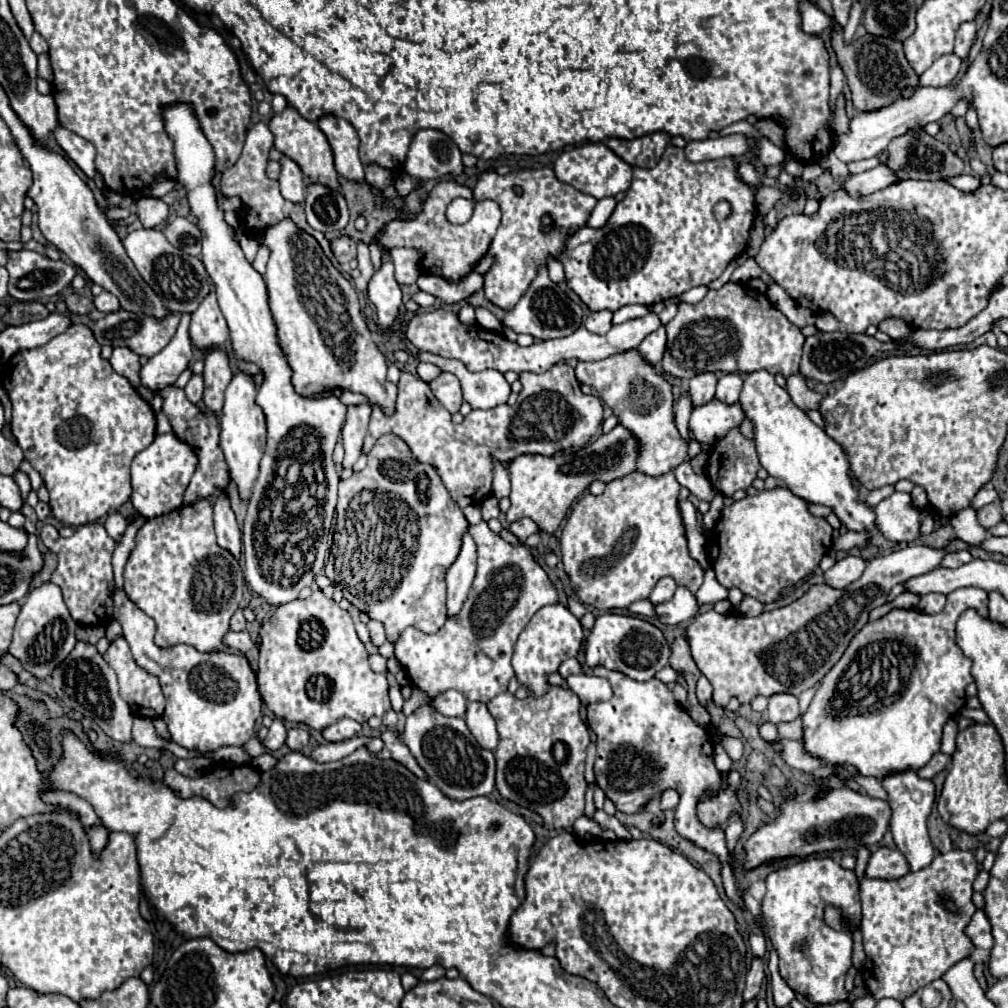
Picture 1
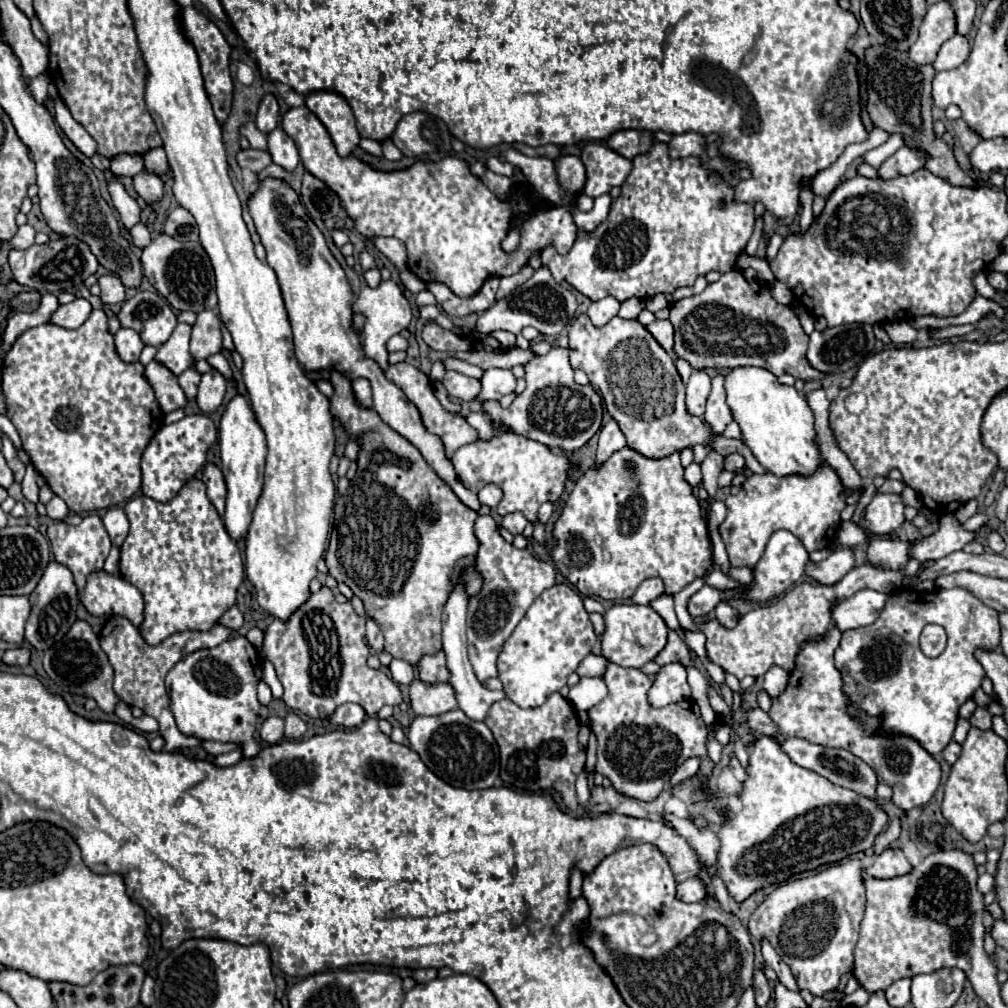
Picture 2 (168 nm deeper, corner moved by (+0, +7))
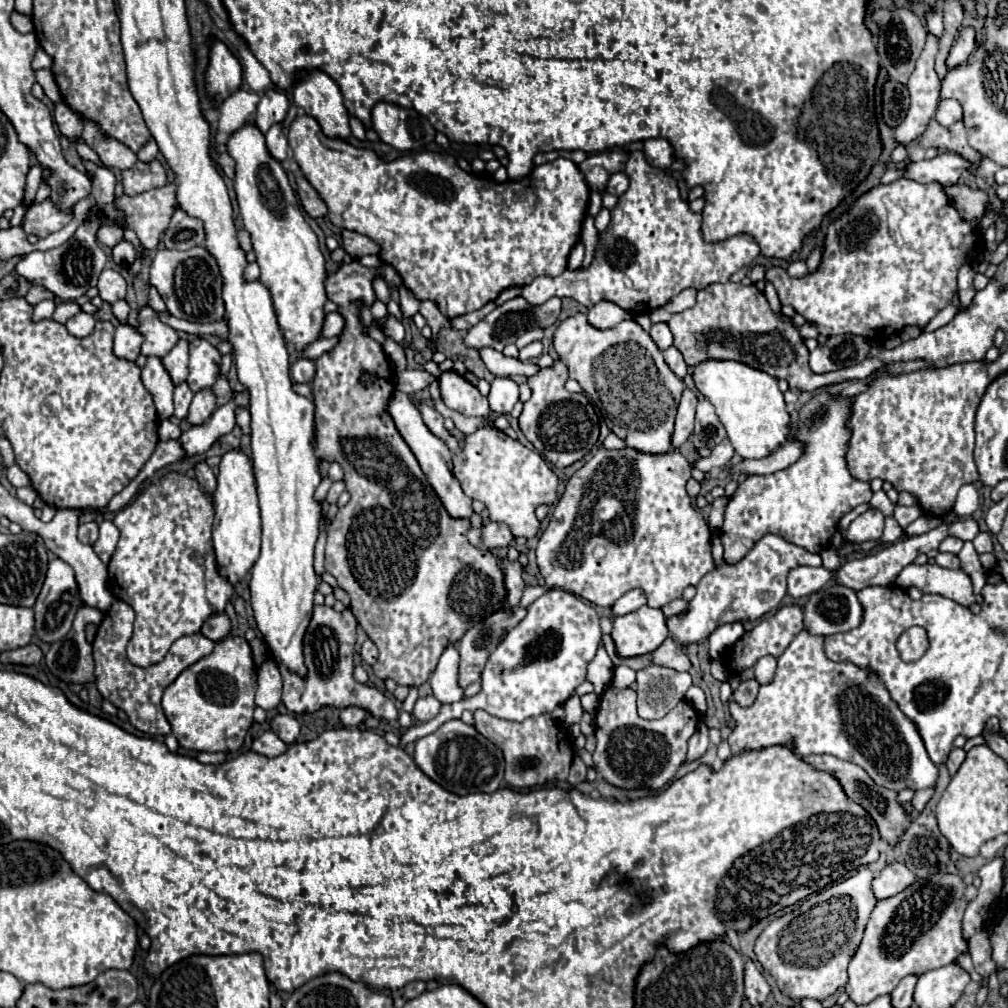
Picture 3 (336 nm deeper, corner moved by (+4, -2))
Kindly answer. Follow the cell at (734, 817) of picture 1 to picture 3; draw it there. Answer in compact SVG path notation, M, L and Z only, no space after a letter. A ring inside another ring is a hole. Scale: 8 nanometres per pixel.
M616 667L614 669L614 677L612 677L612 685L618 687L618 689L626 689L626 687L634 687L634 681L636 681L636 671L630 669L630 667Z

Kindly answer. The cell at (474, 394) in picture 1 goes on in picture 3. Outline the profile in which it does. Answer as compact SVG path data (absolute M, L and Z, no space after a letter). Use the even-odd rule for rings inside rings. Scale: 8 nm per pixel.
M496 377L492 381L492 389L488 395L490 409L496 413L510 413L512 407L518 403L518 383L508 377Z

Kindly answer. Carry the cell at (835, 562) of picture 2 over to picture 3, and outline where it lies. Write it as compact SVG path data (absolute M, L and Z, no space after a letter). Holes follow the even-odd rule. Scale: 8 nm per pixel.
M796 567L788 573L788 595L792 599L808 597L822 589L832 579L832 573L824 567Z

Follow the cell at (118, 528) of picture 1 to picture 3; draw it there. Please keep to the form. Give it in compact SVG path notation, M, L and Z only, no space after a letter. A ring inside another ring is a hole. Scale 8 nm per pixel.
M104 519L104 521L100 523L98 541L92 545L92 549L94 549L94 553L98 553L98 557L100 557L104 563L108 563L110 557L112 557L112 553L114 553L114 549L116 549L118 539L120 539L120 531L116 529L116 525L114 525L112 521Z

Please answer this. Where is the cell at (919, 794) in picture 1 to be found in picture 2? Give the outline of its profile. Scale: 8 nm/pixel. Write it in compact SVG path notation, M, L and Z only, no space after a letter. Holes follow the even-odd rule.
M834 628L826 638L818 642L804 642L796 660L796 668L790 674L788 688L780 698L772 700L770 718L780 728L776 742L798 736L814 744L844 748L862 758L878 776L878 780L898 780L890 784L892 802L906 814L910 810L922 810L938 790L940 764L912 738L906 736L872 736L878 728L876 718L864 718L862 724L854 722L846 714L846 696L842 694L842 678L834 666L834 650L840 642L840 630Z

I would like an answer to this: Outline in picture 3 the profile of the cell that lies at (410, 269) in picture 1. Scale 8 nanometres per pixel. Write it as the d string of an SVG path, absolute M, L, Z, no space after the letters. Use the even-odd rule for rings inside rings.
M342 229L342 245L352 259L360 259L364 255L378 255L380 251L380 247L372 239L348 229Z

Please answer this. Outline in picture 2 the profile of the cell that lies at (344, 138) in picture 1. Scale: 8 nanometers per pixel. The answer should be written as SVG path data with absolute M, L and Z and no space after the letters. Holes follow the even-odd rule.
M314 92L306 96L306 106L320 118L330 132L340 156L350 156L360 144L356 118L348 102L336 92Z

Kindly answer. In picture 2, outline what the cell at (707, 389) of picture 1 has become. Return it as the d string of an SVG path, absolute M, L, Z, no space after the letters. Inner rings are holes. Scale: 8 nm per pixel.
M694 370L686 384L686 408L694 416L702 416L706 410L706 400L710 394L710 376L704 370Z

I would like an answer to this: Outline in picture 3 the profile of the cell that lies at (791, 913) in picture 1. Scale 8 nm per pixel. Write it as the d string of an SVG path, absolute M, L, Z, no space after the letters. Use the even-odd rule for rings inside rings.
M860 867L852 877L844 879L842 883L834 883L826 887L824 891L802 901L796 911L770 921L770 925L758 937L754 947L756 957L762 963L762 967L772 975L772 979L776 981L784 997L794 997L794 999L810 997L810 999L822 1001L830 997L836 989L846 985L848 981L846 967L862 941L862 933L866 929L868 917L876 905L876 897L872 893L872 879L874 879L874 873L868 867Z

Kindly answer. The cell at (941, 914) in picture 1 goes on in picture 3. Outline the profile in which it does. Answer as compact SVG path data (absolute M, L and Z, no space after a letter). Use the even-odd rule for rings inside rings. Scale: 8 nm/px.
M936 873L928 879L918 879L914 885L910 885L908 889L904 889L902 893L898 893L890 899L878 901L876 909L870 915L864 939L848 965L850 979L844 985L844 991L848 993L848 997L856 1005L866 1005L880 995L892 993L902 977L906 977L910 973L922 975L930 969L944 967L948 963L954 963L960 953L966 953L968 943L962 937L962 915L966 909L964 891L966 891L966 885L962 883L962 877L952 875L952 873ZM900 943L910 943L910 945L900 953L900 947L902 947Z

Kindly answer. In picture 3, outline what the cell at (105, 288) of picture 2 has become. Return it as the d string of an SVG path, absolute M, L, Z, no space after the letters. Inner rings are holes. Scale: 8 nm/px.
M114 269L102 271L100 281L98 281L98 291L106 303L116 303L118 299L124 299L126 287L128 287L126 279L118 271L114 271Z

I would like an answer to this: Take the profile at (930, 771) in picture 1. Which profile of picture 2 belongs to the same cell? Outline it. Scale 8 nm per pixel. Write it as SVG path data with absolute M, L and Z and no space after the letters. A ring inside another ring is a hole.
M952 740L952 742L942 750L942 758L944 758L948 764L954 764L954 762L956 762L956 758L960 756L960 750L962 750L962 748L960 748L960 744L956 744L956 742Z

